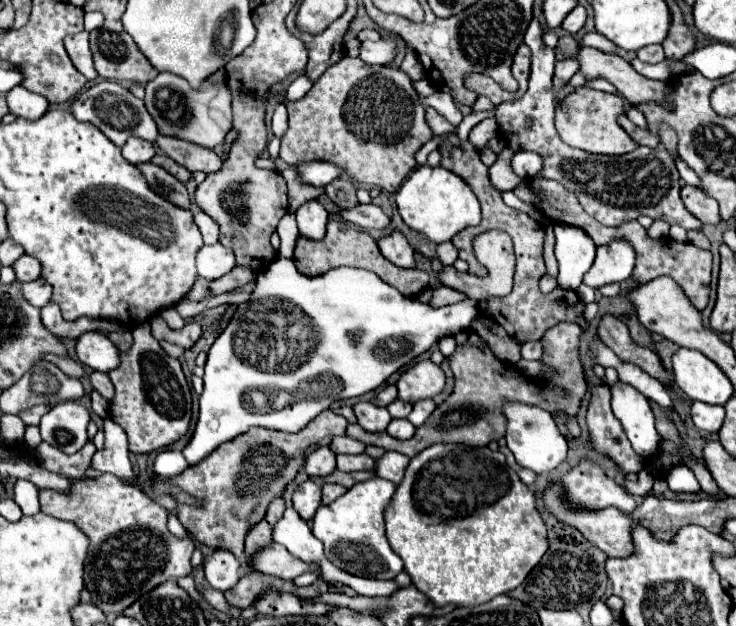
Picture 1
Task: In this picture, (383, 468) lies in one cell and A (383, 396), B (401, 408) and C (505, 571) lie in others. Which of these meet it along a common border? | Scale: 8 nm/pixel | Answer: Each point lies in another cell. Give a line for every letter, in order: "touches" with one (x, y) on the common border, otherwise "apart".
A: apart
B: apart
C: touches (404, 472)

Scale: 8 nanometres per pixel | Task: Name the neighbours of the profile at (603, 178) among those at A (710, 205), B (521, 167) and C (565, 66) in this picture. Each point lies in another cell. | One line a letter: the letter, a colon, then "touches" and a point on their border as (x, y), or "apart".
A: touches (688, 209)
B: touches (535, 153)
C: touches (553, 72)

